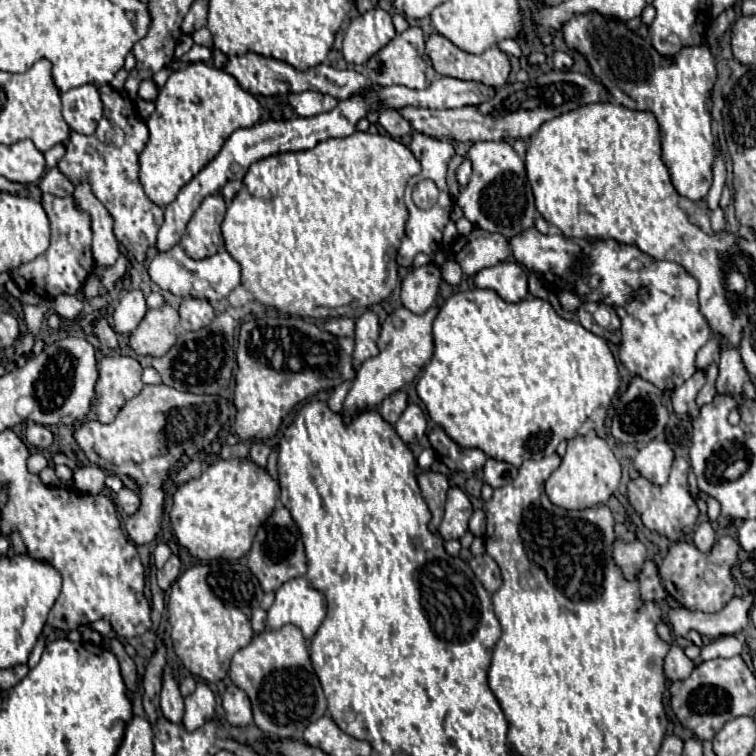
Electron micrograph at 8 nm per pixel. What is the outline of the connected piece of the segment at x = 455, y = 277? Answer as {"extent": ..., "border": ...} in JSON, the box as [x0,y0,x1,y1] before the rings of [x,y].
{"extent":[440,260,462,286],"border":[[[444,260],[444,264],[442,264],[440,268],[442,268],[442,278],[444,278],[448,284],[452,284],[452,286],[460,284],[460,280],[462,280],[462,270],[460,270],[460,266],[458,266],[454,260]]]}

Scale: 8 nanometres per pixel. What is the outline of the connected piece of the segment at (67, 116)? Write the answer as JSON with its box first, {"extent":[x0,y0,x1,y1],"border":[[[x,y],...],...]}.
{"extent":[62,84,102,134],"border":[[[92,84],[62,92],[62,116],[66,124],[78,134],[94,134],[102,118],[100,92]]]}

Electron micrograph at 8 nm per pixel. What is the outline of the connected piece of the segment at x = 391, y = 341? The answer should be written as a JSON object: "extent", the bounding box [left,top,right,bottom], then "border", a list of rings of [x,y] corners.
{"extent":[344,306,440,420],"border":[[[404,306],[396,308],[394,314],[400,316],[404,320],[402,328],[394,328],[392,318],[388,316],[382,326],[380,326],[380,336],[378,336],[378,356],[368,358],[362,368],[356,374],[354,386],[348,392],[346,400],[344,400],[344,416],[346,420],[356,414],[358,410],[364,408],[376,408],[388,394],[392,394],[398,388],[404,388],[406,384],[410,384],[416,374],[426,366],[426,362],[430,362],[432,352],[434,352],[434,338],[432,338],[432,322],[438,314],[440,306],[432,306],[426,314],[414,314],[410,310],[406,310]]]}

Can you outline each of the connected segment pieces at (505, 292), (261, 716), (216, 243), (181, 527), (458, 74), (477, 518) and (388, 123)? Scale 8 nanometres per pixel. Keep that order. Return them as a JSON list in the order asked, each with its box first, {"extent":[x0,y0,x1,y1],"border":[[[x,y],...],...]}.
[{"extent":[474,262,528,302],"border":[[[500,262],[490,268],[482,268],[474,276],[474,284],[478,288],[496,290],[506,302],[520,302],[528,296],[526,272],[516,262]]]},{"extent":[228,624,326,738],"border":[[[294,624],[254,634],[252,642],[234,654],[228,676],[248,694],[254,724],[264,734],[276,738],[298,736],[310,722],[316,722],[326,712],[326,698],[314,674],[306,640]]]},{"extent":[182,194,226,260],"border":[[[212,194],[202,200],[200,208],[188,222],[186,234],[182,236],[182,248],[194,260],[208,258],[224,246],[220,224],[226,214],[226,204],[220,194]]]},{"extent":[170,458,280,560],"border":[[[250,458],[218,460],[218,462],[210,464],[200,478],[188,480],[186,484],[182,484],[176,490],[174,502],[172,502],[172,512],[170,512],[170,522],[172,522],[172,528],[176,532],[180,546],[184,546],[192,556],[202,558],[202,560],[212,560],[212,558],[238,560],[244,554],[248,554],[258,528],[272,514],[278,494],[280,494],[278,480],[274,480],[266,472],[266,468],[260,468]]]},{"extent":[426,34,510,88],"border":[[[432,34],[426,40],[426,54],[430,56],[430,60],[434,64],[434,70],[440,76],[452,76],[452,78],[460,78],[460,80],[474,80],[474,82],[482,82],[486,86],[498,88],[498,86],[502,86],[508,80],[508,74],[510,74],[508,56],[496,46],[488,48],[484,54],[476,56],[476,54],[468,54],[468,52],[460,50],[448,38],[444,38],[442,34]]]},{"extent":[469,510,485,536],"border":[[[482,510],[474,511],[469,521],[469,531],[476,536],[483,536],[485,531],[485,515]]]},{"extent":[378,110,412,138],"border":[[[382,110],[378,122],[394,138],[402,138],[404,134],[408,134],[412,130],[410,128],[410,122],[406,122],[396,110]]]}]

